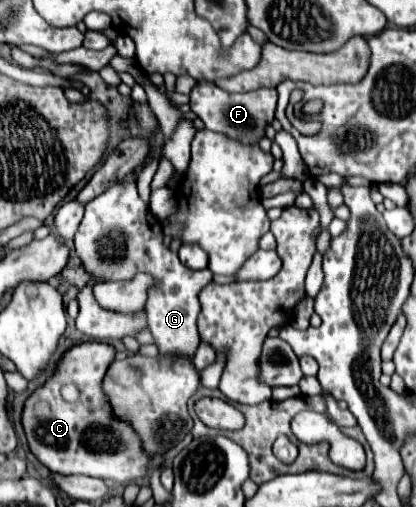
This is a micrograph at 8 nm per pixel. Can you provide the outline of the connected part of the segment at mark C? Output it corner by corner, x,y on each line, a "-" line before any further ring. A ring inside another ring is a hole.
105,342
77,344
63,356
63,360
59,362
57,374
43,388
39,388
31,398
27,398
23,408
23,428
27,434
29,448
37,456
37,460
43,466
47,466
53,474
65,474
65,476
83,474
83,476
93,476
101,480
113,480
123,486
131,482
139,482
149,474
149,462
153,456
143,452
143,442
139,434
135,434
129,422
123,422
113,414
109,398
107,394
103,394
103,378
107,374
107,368
115,360
115,354
117,350
-
67,384
73,384
79,390
79,398
73,402
67,402
61,396
61,388

